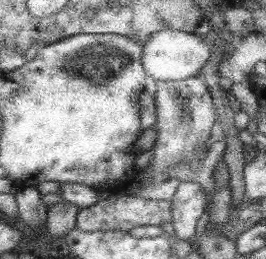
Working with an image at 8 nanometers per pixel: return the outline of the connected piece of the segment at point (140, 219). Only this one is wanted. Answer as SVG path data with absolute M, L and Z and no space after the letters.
M112 194L98 200L93 206L77 211L74 228L81 232L93 231L127 231L138 226L160 226L163 222L171 222L170 202L167 200L148 200L119 194Z

